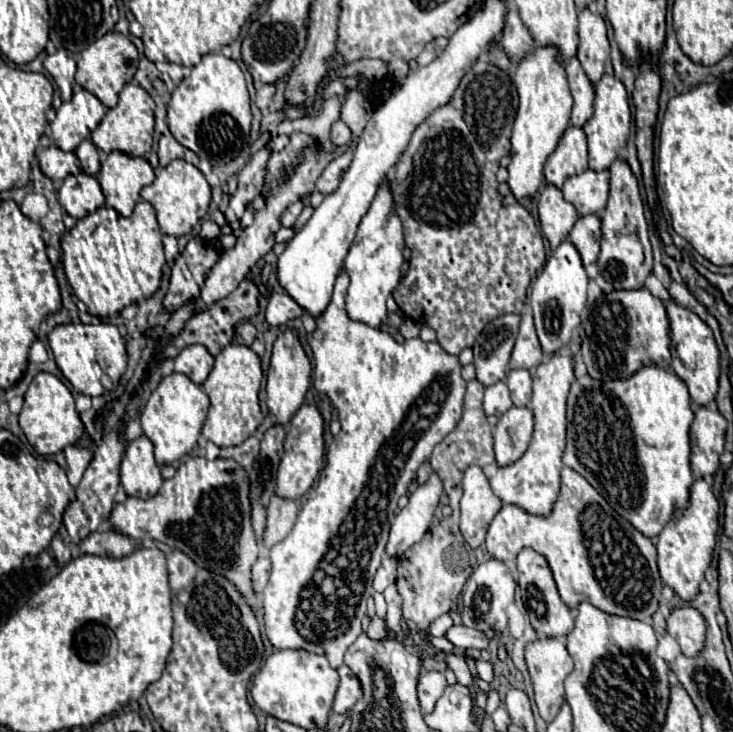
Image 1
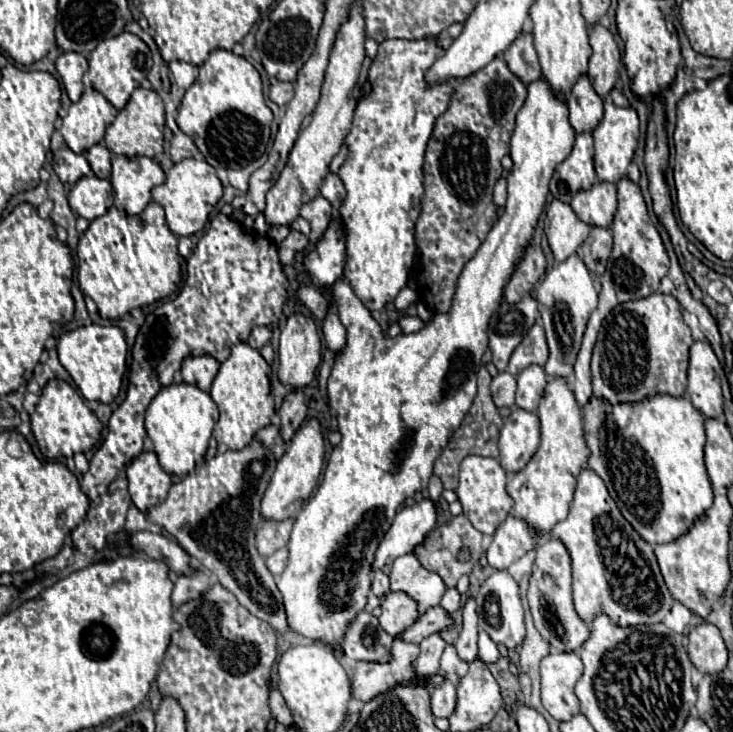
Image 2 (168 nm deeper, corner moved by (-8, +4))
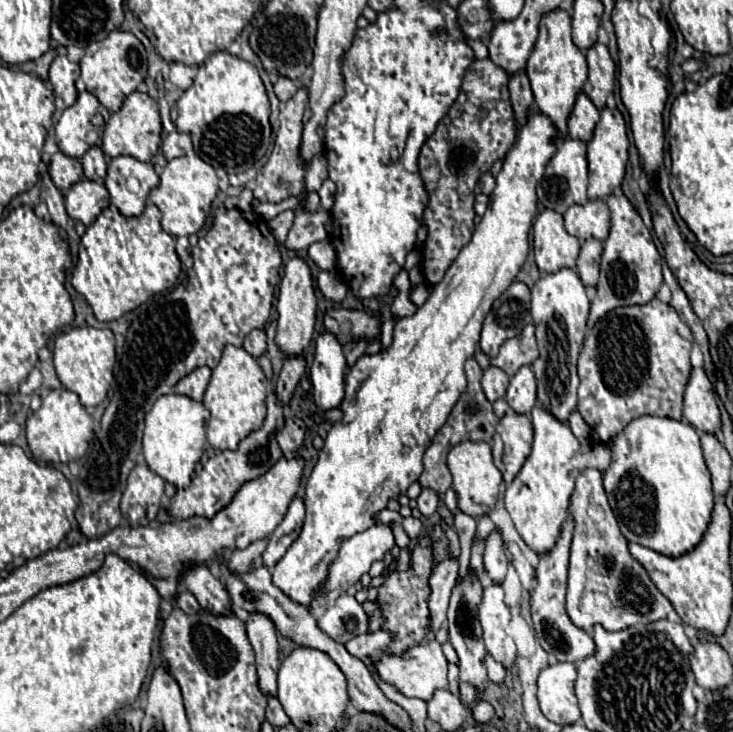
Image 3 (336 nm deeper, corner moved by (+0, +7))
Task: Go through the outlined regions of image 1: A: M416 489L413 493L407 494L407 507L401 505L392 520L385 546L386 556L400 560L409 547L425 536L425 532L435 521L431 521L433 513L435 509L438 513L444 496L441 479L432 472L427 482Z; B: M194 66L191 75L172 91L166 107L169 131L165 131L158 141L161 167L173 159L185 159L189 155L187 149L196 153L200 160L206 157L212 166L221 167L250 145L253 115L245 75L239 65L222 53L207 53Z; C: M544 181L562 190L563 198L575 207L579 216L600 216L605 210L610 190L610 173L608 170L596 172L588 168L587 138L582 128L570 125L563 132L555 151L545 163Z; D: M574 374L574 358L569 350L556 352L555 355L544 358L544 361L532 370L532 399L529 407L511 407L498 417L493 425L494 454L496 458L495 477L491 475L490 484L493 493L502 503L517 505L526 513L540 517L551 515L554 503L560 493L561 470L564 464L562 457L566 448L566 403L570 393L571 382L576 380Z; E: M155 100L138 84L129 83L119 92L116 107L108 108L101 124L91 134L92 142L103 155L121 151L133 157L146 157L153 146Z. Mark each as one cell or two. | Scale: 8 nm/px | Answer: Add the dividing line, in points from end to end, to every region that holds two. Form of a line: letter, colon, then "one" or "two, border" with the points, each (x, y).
A: one
B: two, border (170, 131), (177, 140), (186, 149)
C: two, border (588, 168), (578, 174), (569, 176), (564, 181), (562, 189)
D: two, border (529, 407), (533, 414), (533, 428), (528, 446), (517, 460), (507, 466), (497, 468)
E: one

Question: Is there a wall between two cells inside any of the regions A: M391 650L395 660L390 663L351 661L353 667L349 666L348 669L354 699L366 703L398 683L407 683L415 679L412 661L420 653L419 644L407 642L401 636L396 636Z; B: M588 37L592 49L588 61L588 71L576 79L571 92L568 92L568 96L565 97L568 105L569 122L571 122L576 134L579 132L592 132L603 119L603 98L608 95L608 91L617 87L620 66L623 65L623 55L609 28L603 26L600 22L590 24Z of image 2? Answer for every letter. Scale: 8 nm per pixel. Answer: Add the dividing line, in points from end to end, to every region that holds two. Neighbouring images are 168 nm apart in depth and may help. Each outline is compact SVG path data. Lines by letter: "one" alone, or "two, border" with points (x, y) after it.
A: one
B: two, border (586, 74), (592, 88), (603, 97)

